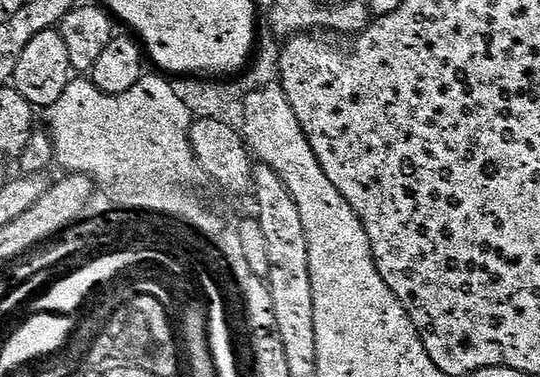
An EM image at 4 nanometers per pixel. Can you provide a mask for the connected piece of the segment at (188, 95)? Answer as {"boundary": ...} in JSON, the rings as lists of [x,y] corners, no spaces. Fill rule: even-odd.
{"boundary":[[[268,26],[259,29],[256,39],[256,51],[249,67],[249,70],[251,70],[240,84],[228,82],[232,80],[223,81],[226,82],[224,84],[214,84],[212,82],[202,82],[200,80],[203,79],[200,78],[180,76],[172,80],[173,92],[176,96],[179,96],[180,100],[184,101],[184,104],[188,105],[192,112],[198,111],[199,108],[199,113],[214,117],[224,123],[225,126],[229,126],[229,128],[240,132],[244,126],[243,100],[246,99],[246,95],[261,86],[273,85],[278,79],[281,47],[276,34],[270,38],[266,38],[271,30],[272,29]],[[264,40],[270,40],[270,42],[264,42]],[[264,44],[268,46],[268,50],[266,50]]]}

